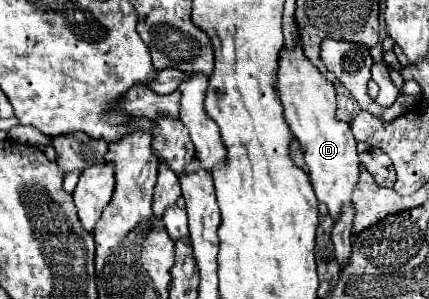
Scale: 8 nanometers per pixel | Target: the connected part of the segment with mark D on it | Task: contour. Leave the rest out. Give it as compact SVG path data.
M283 47L279 53L279 69L275 75L275 89L283 105L283 115L297 141L303 147L305 163L309 167L311 185L321 203L329 207L333 219L339 217L341 205L351 201L353 187L359 179L359 155L355 139L347 123L335 117L335 87L327 81L321 71L305 57L303 49Z

